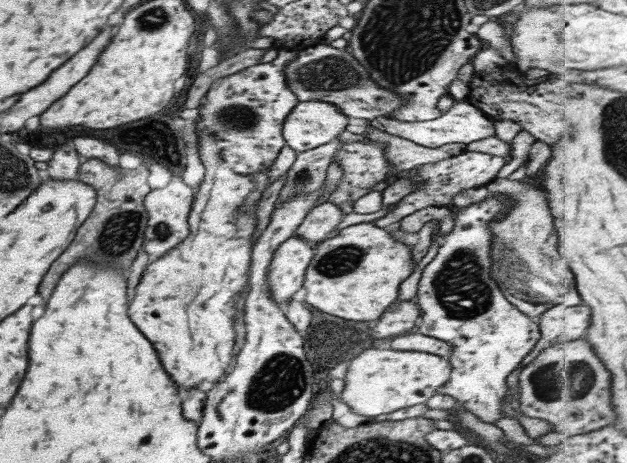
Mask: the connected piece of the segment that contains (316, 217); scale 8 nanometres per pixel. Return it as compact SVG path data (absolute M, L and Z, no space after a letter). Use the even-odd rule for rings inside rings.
M326 201L304 215L304 220L294 229L293 236L313 245L318 244L336 228L343 216L336 205Z

